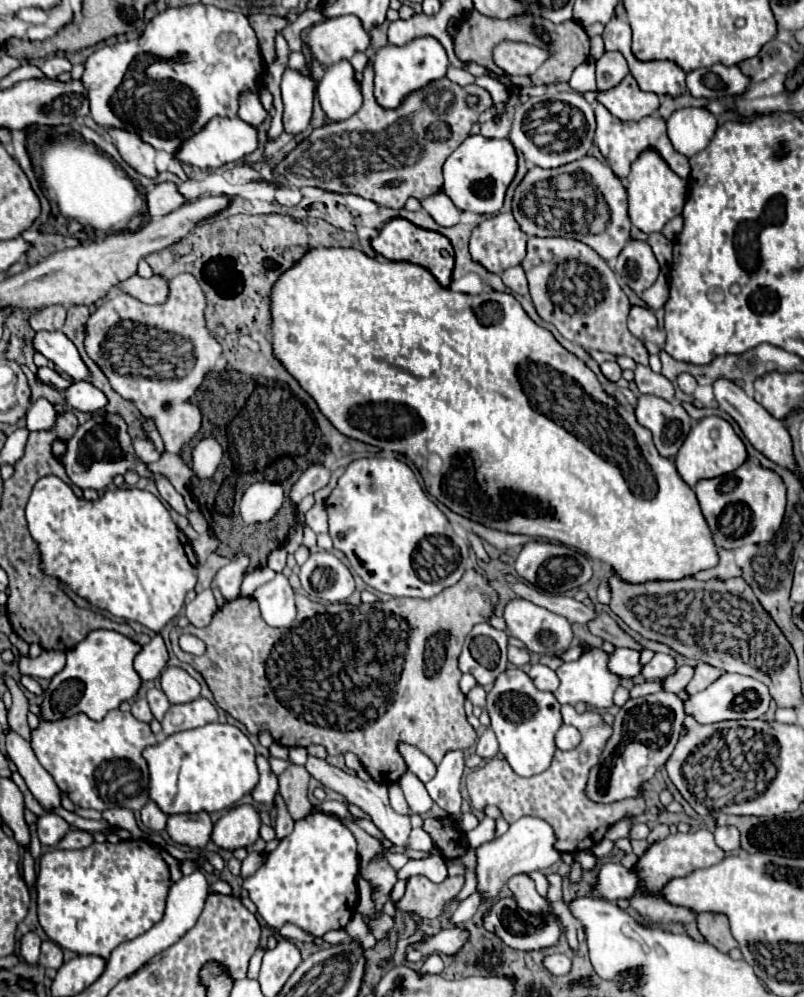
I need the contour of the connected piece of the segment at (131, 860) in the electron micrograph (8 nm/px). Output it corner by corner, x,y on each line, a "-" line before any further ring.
144,839
92,843
90,847
78,851
54,849
40,857
40,871
36,877
38,921
46,935
54,943
60,943
62,949
70,949
80,955
108,957
116,945
130,941
130,933
144,933
146,923
158,923
162,919
162,907
166,907
168,887
180,877
180,863
168,851

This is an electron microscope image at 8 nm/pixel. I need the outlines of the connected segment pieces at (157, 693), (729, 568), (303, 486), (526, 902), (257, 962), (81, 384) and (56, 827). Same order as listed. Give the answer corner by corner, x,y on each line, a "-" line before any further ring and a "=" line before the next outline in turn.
150,689
148,695
146,695
146,699
148,699
148,705
150,705
150,709
152,709
154,719
160,721
160,719
164,717
164,713
168,711
168,707
170,707
166,695
164,695
160,689
=
718,547
718,559
720,561
718,561
716,567
704,569
704,571
692,575
692,577
700,579
700,581
710,581
710,579
732,579
732,577
740,577
742,575
740,567
734,561
734,553
732,551
=
310,465
302,473
302,477
298,479
298,483
290,489
292,503
298,505
304,495
310,495
310,493
322,489
328,483
328,479
330,479
330,469
328,467
324,467
324,465
=
520,873
520,875
514,875
510,881
508,881
508,887
510,891
514,893
514,899
518,901
518,905
524,909
524,911
530,911
530,913
546,913
548,911
548,903
544,897
540,897
534,889
534,881
=
259,946
256,952
254,953
254,955
251,957
249,961
248,971
247,971
248,978
250,979
258,978
262,958
263,958
265,951
266,951
265,948
262,948
261,946
=
74,381
70,387
64,389
64,399
66,405
84,413
94,413
106,405
106,395
88,381
=
46,813
38,817
38,837
42,845
54,847
68,833
68,829
70,825
56,813

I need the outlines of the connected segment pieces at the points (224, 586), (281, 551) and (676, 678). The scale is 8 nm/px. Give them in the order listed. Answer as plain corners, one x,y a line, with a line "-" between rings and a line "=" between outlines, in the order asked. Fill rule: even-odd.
238,555
238,559
232,559
228,565
224,565
222,569
216,571
214,579
212,579
212,587
218,587
220,593
230,601
238,597
238,589
240,583
244,579
248,567
248,559
246,555
=
284,547
274,549
274,551
268,555
268,567
280,573
280,571
284,569
284,565
286,565
286,555
288,555
288,553
286,553
=
682,665
670,677
662,679
664,689
668,689
672,693
680,693
688,685
688,681
692,679
692,675
694,675
694,667
692,665

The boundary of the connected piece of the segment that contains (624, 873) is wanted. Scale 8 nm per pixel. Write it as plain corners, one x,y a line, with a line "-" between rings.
606,863
600,869
600,877
598,877
598,887
592,891
598,897
604,897
608,901
616,901
616,899
628,899
638,887
638,877
630,871
624,869
624,865
614,865
614,863

